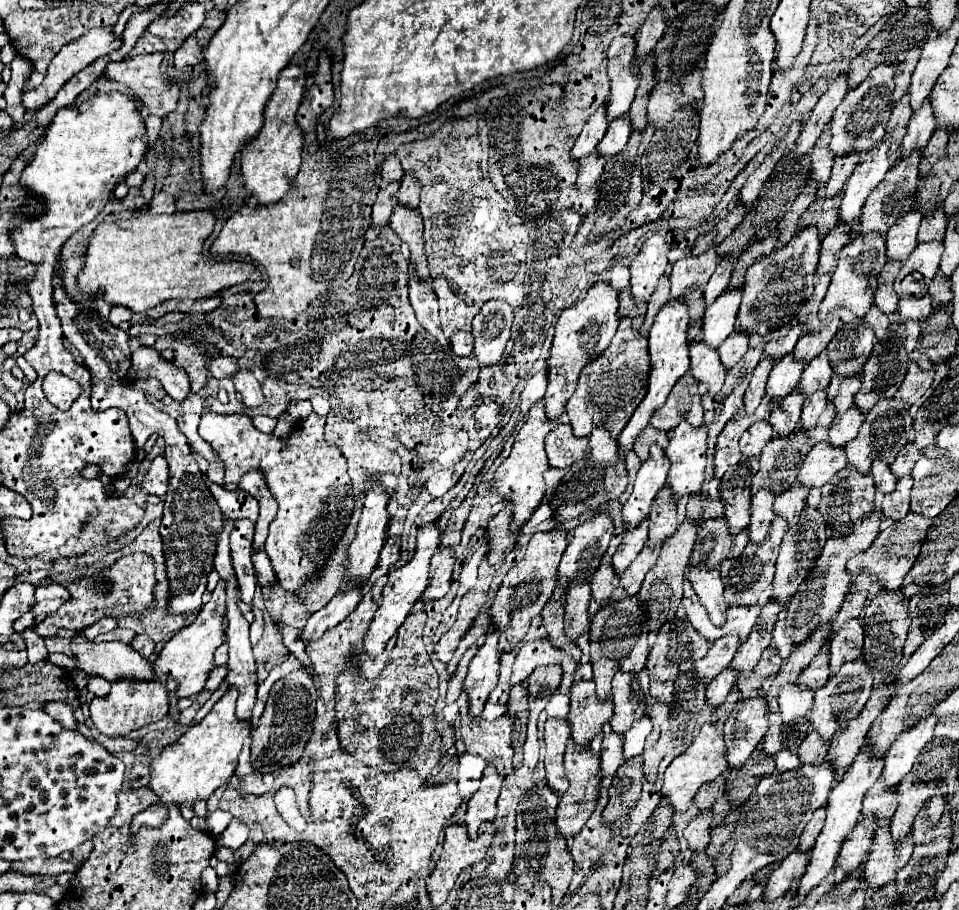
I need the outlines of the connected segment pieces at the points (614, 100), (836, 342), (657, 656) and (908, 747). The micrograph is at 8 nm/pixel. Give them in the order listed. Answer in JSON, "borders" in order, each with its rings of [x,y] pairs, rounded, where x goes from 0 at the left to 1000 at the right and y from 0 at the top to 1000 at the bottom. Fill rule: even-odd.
{"borders":[[[[662,38],[641,41],[633,54],[633,82],[637,87],[637,100],[631,113],[633,133],[645,131],[656,124],[656,115],[664,100],[664,74],[660,56]]],[[[881,355],[862,381],[871,412],[896,412],[912,377],[910,362],[898,355]]],[[[704,671],[704,678],[700,680],[700,685],[693,685],[689,689],[689,693],[681,700],[683,700],[683,704],[681,704],[674,730],[674,735],[677,735],[677,744],[679,744],[679,766],[698,775],[698,773],[702,773],[702,755],[698,751],[702,751],[708,742],[718,740],[723,735],[725,726],[729,726],[737,718],[739,707],[735,704],[735,700],[731,700],[723,691],[723,687],[718,682],[708,682],[706,671]]],[[[967,788],[962,790],[958,797],[954,797],[952,801],[944,803],[931,819],[929,823],[923,827],[921,832],[921,849],[919,856],[929,865],[935,863],[952,843],[956,830],[960,827],[960,823],[971,814],[973,810],[973,801],[975,801],[977,790],[975,788]]]]}

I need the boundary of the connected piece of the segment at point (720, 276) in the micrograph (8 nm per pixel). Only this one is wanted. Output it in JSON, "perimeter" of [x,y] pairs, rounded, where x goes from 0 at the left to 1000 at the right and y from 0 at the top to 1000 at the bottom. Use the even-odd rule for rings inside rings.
{"perimeter":[[[756,282],[750,287],[746,300],[741,302],[739,311],[735,313],[733,318],[733,329],[735,329],[735,335],[741,335],[746,333],[746,329],[758,318],[758,311],[760,311],[760,304],[762,304],[762,298],[764,298],[764,289]]]}

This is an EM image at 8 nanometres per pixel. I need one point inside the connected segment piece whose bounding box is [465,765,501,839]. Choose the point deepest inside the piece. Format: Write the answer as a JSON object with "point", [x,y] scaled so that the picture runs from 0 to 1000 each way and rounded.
{"point":[502,889]}

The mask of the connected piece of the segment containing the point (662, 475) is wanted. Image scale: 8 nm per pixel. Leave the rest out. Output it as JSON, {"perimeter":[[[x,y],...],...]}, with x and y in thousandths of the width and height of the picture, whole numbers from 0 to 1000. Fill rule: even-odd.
{"perimeter":[[[679,489],[677,504],[670,507],[668,515],[664,518],[660,542],[648,559],[652,584],[662,581],[668,573],[675,570],[681,546],[693,533],[696,518],[698,518],[698,504],[693,502],[691,493],[687,489]]]}

